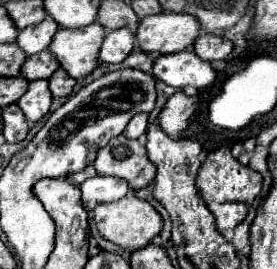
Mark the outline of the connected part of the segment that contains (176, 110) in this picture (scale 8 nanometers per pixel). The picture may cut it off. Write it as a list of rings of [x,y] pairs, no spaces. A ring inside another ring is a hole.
[[[178,91],[168,99],[162,113],[158,115],[160,127],[164,127],[164,131],[168,131],[168,135],[182,137],[184,131],[188,129],[190,119],[196,113],[196,109],[198,109],[198,99],[188,97],[182,91]]]

